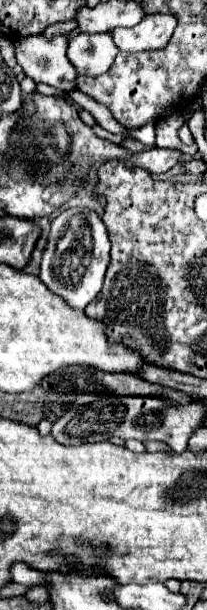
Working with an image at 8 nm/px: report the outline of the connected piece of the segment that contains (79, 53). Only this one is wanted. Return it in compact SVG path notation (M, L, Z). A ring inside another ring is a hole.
M79 33L71 39L67 57L79 75L101 75L111 67L117 53L111 33Z

